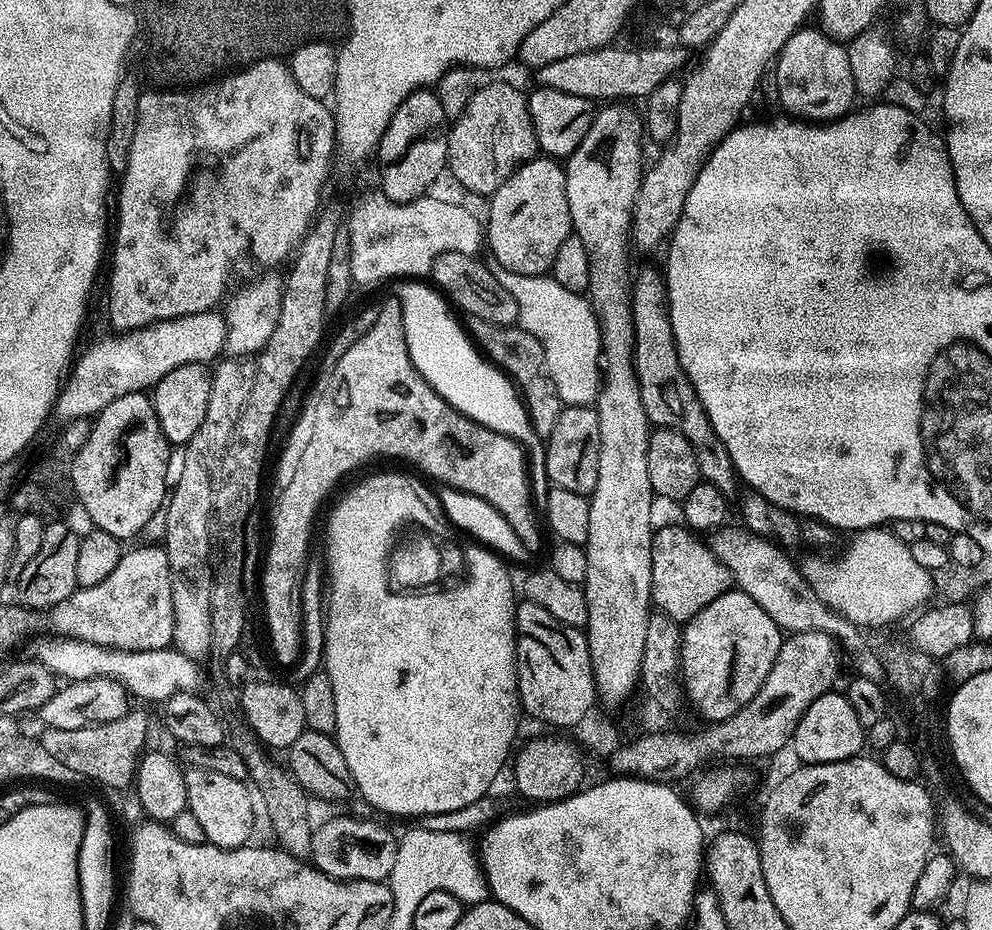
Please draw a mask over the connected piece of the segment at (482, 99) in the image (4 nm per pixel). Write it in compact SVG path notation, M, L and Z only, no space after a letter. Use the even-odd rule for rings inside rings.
M490 82L466 102L460 116L455 117L448 141L447 171L468 192L477 192L483 198L492 193L516 173L520 165L537 155L538 145L530 118L527 95L512 84Z

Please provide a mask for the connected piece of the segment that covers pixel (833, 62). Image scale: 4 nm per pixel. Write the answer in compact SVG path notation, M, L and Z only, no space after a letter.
M801 27L800 31L788 39L786 46L782 46L774 64L776 92L789 117L803 118L808 122L831 122L849 115L853 107L852 99L857 99L854 74L850 74L847 47L815 27L808 27Z

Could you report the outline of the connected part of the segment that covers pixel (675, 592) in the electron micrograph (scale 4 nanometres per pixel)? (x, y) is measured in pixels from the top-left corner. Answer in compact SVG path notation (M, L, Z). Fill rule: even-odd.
M683 523L664 524L652 533L652 603L677 622L687 622L714 598L733 591L730 569L722 564L693 529Z

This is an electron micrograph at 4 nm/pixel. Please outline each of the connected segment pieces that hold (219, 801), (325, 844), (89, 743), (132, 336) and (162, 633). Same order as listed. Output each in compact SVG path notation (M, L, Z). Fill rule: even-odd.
M189 767L184 773L186 786L188 787L187 811L198 818L202 825L202 831L206 833L207 843L213 844L216 848L242 848L249 843L252 836L252 827L256 824L256 812L252 809L252 796L249 785L242 780L226 778L226 774L214 774L214 770L205 768Z
M336 816L333 820L324 820L312 829L310 842L311 863L327 876L336 880L379 880L387 881L390 870L394 870L394 854L398 854L397 833L391 832L384 824L376 820L363 820L360 816Z
M129 710L122 718L114 718L114 722L77 726L74 730L50 728L43 734L46 750L63 765L70 766L83 778L97 780L108 788L124 788L136 779L136 765L148 740L148 716L144 712Z
M213 310L179 316L173 320L158 320L154 324L148 324L145 328L124 330L119 334L112 334L116 336L108 336L105 340L90 345L81 356L79 353L75 357L60 393L56 395L55 419L67 422L84 417L95 418L103 408L110 406L110 402L114 402L114 398L122 398L131 392L147 393L155 388L157 382L162 378L166 378L166 374L170 374L170 370L178 370L178 366L211 365L221 355L221 353L219 354L220 350L222 352L226 346L226 320L221 313L220 316L218 313L219 311Z
M142 546L133 552L125 551L118 566L114 566L106 579L98 586L77 587L62 602L50 610L52 628L57 637L97 644L102 648L116 648L119 652L145 652L167 648L172 644L172 575L168 565L168 555L160 546Z

